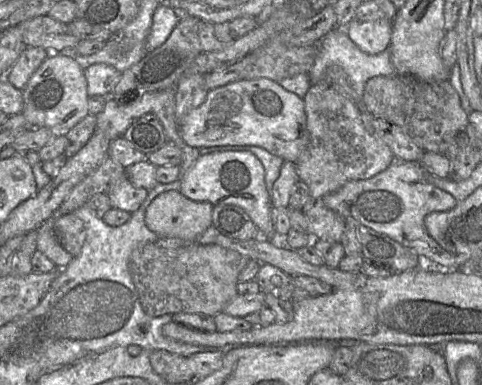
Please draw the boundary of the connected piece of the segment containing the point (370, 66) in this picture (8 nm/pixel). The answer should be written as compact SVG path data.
M334 28L318 41L318 54L313 67L308 73L310 82L312 84L321 83L327 68L332 65L340 66L347 73L354 92L354 102L360 112L368 112L363 100L366 82L373 77L396 74L388 49L375 55L367 54L349 38L345 28Z

